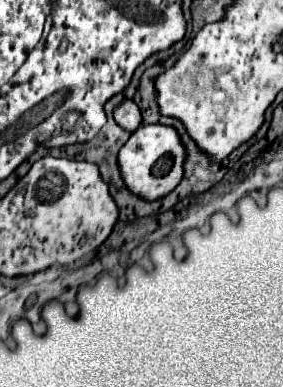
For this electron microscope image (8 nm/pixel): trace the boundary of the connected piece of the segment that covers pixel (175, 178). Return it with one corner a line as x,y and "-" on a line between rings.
141,125
119,151
119,173
135,197
143,201
157,201
171,193
183,179
185,149
173,127
167,125

